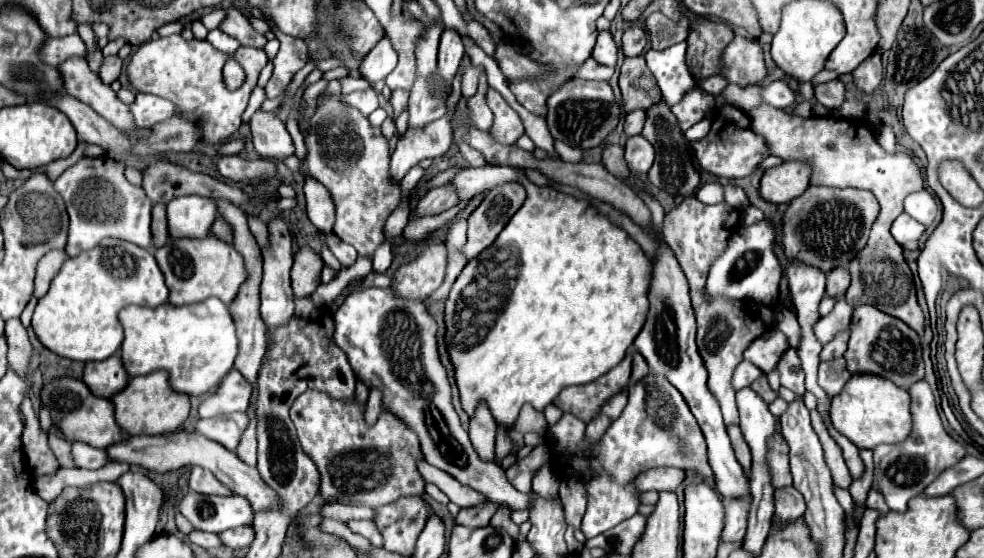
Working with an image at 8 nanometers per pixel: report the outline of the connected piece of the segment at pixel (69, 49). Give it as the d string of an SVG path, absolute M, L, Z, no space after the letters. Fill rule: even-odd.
M70 34L70 36L64 36L64 38L46 38L42 48L38 50L38 58L40 58L40 62L56 68L68 56L72 56L72 54L84 56L84 52L86 52L86 48L84 48L80 36Z

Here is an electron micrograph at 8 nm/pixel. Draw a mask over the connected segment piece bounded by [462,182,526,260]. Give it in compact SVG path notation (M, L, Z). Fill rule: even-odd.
M506 182L492 188L482 204L468 216L468 242L462 248L462 254L472 260L482 250L486 250L518 212L526 198L526 192L516 182Z

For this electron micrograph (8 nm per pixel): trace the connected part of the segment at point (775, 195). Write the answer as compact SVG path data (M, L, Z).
M800 160L782 162L764 172L760 180L760 196L766 202L788 204L810 186L810 178L812 178L812 168L806 162Z

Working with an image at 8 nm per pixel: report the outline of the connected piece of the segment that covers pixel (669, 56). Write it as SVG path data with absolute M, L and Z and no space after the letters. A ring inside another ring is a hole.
M686 42L674 44L666 50L648 50L646 52L648 68L652 70L664 100L674 106L688 92L696 88L696 80L686 66Z

